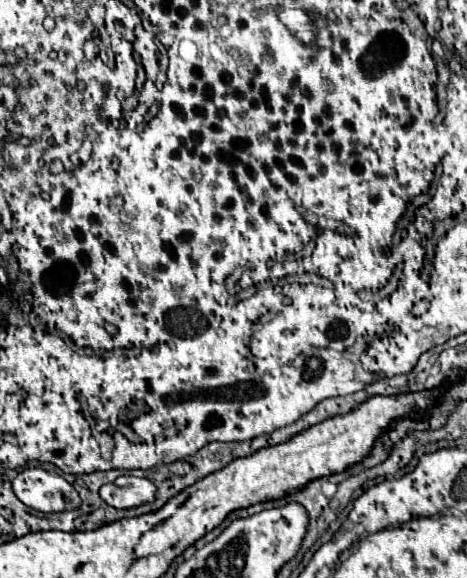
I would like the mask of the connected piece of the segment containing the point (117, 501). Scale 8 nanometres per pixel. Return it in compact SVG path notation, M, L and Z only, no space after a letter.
M125 475L101 487L101 499L117 509L129 509L153 501L155 485L149 479L139 479L133 475Z

